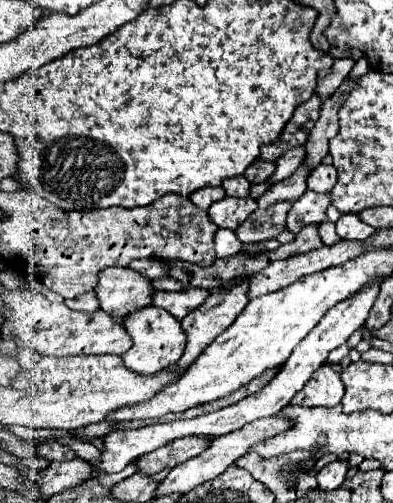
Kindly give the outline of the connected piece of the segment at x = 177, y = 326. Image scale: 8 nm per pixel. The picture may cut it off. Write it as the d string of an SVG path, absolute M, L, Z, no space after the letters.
M153 305L137 309L137 311L129 313L127 317L123 317L123 327L129 333L133 345L129 351L125 351L121 355L121 359L123 359L125 367L135 371L135 373L141 373L141 375L159 373L167 365L173 365L183 355L185 337L183 337L181 323L171 313L167 313L165 309L159 309Z

